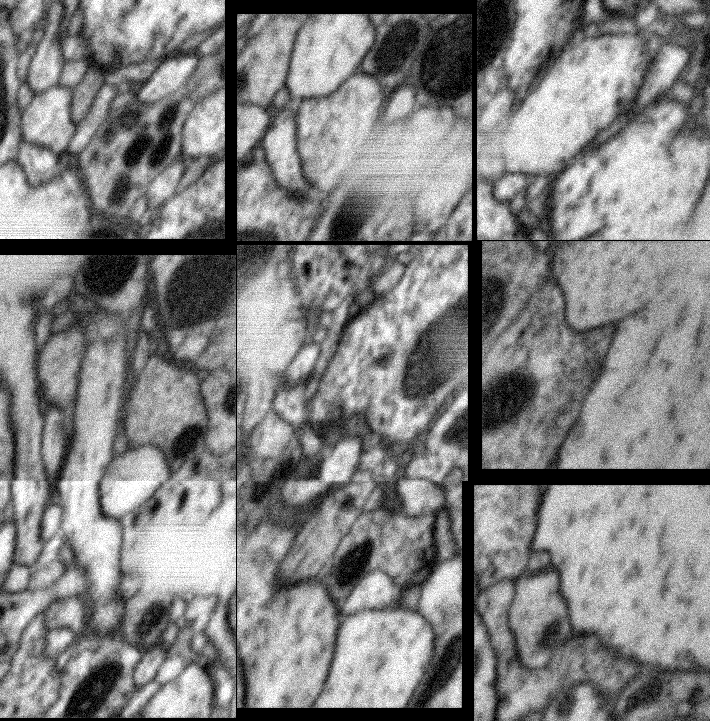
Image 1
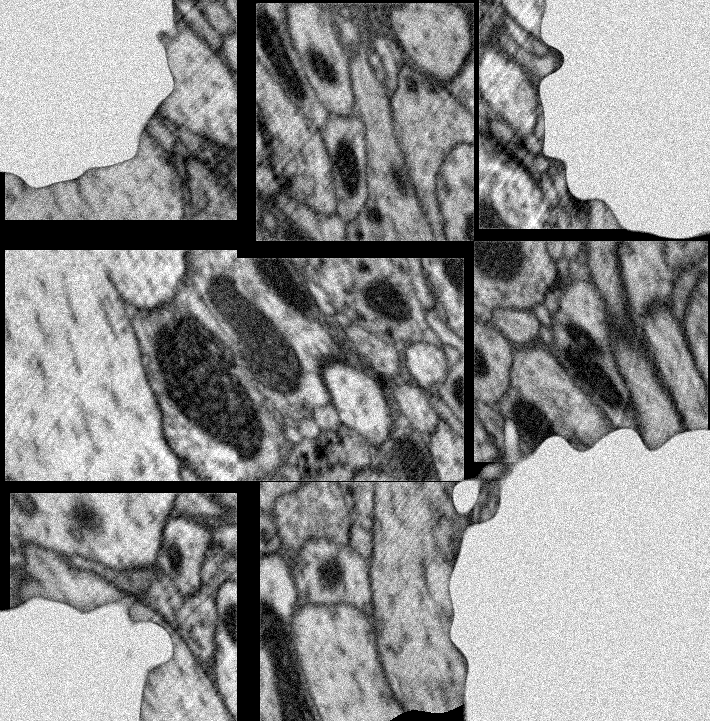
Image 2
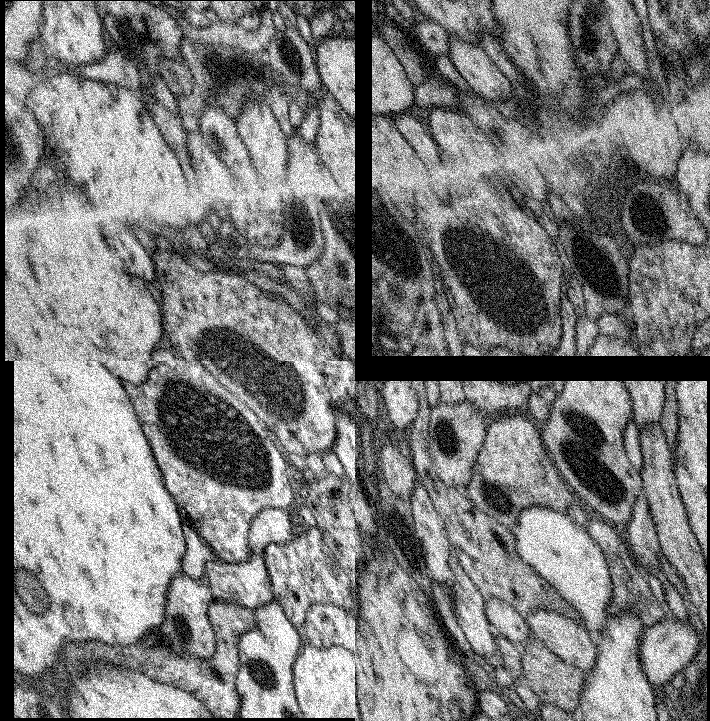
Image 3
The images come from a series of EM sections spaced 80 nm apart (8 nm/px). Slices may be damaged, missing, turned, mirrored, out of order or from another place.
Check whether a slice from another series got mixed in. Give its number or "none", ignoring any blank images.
none

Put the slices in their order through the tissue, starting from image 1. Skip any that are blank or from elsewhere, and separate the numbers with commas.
1, 3, 2

